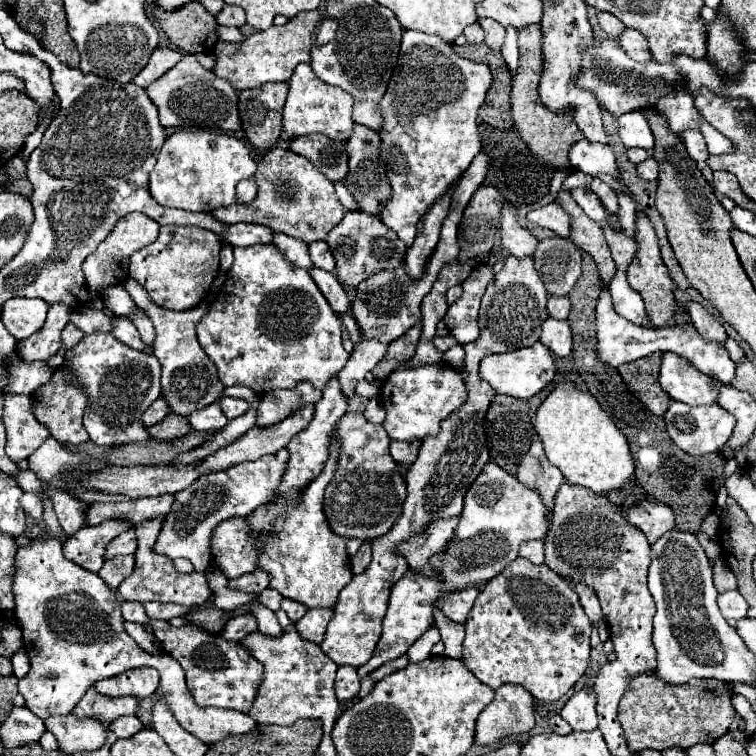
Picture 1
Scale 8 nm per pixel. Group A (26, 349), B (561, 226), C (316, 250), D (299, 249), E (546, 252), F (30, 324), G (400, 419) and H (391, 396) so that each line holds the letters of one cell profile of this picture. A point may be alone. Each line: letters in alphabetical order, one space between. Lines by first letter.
A
B
C
D
E
F
G H

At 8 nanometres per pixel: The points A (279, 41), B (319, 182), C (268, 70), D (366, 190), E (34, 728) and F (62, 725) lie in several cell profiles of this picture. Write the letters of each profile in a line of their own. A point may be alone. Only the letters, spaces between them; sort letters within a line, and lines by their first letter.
A C
B
D
E
F

